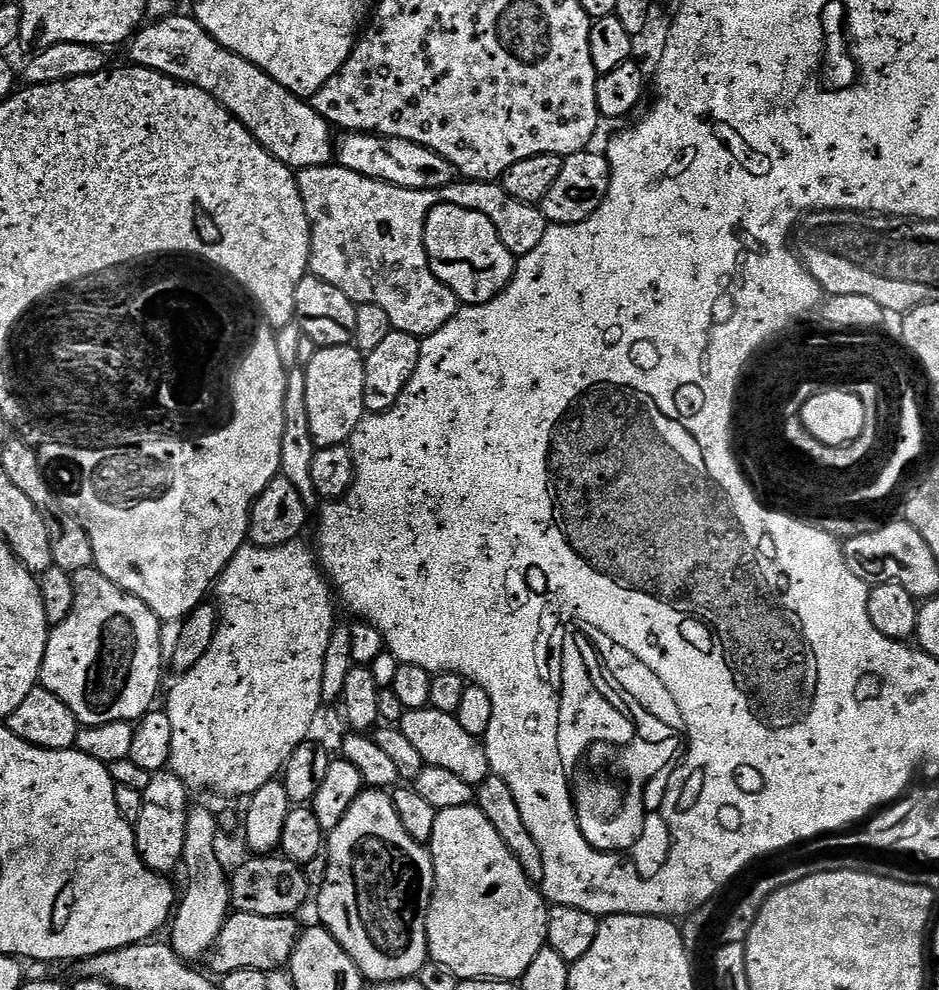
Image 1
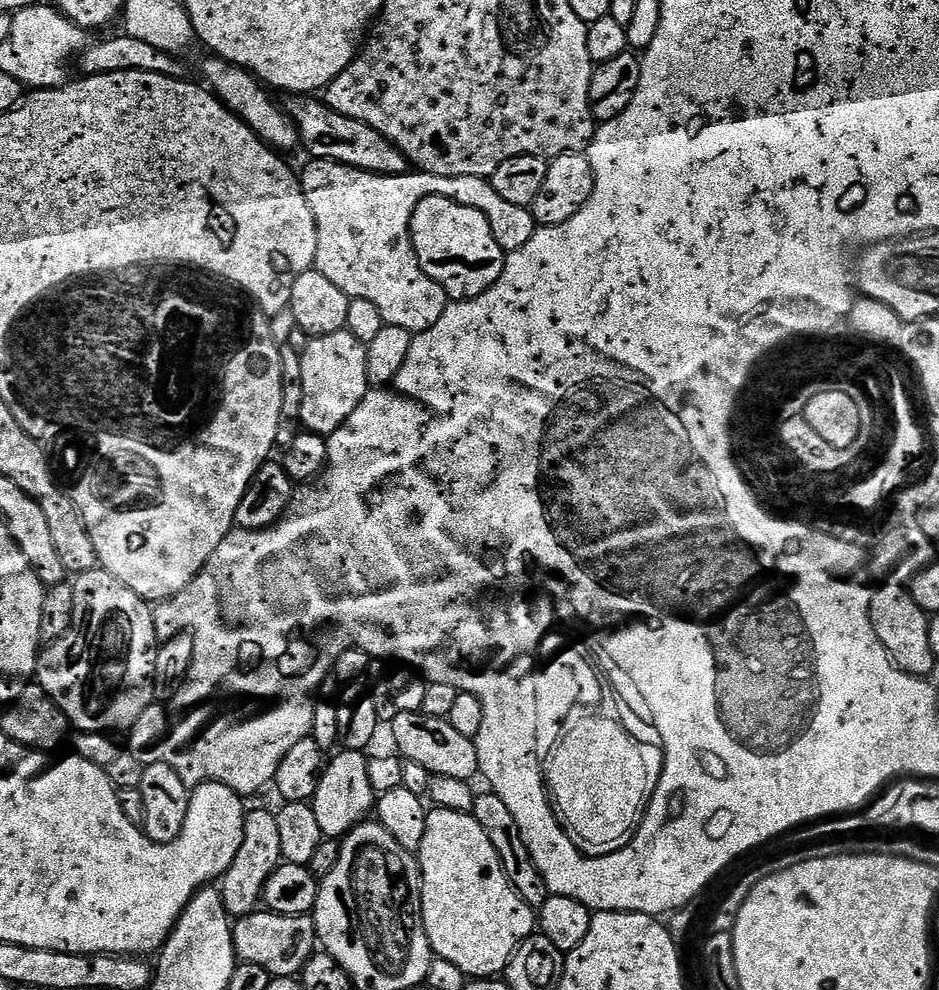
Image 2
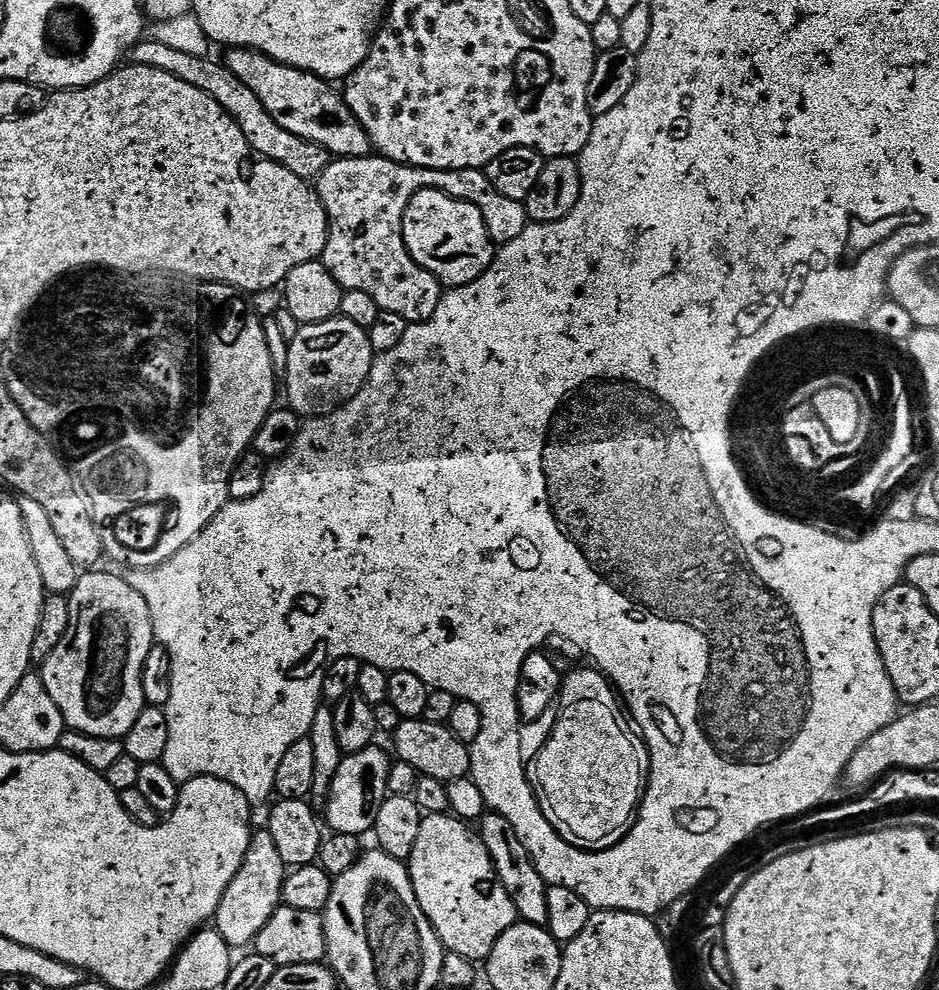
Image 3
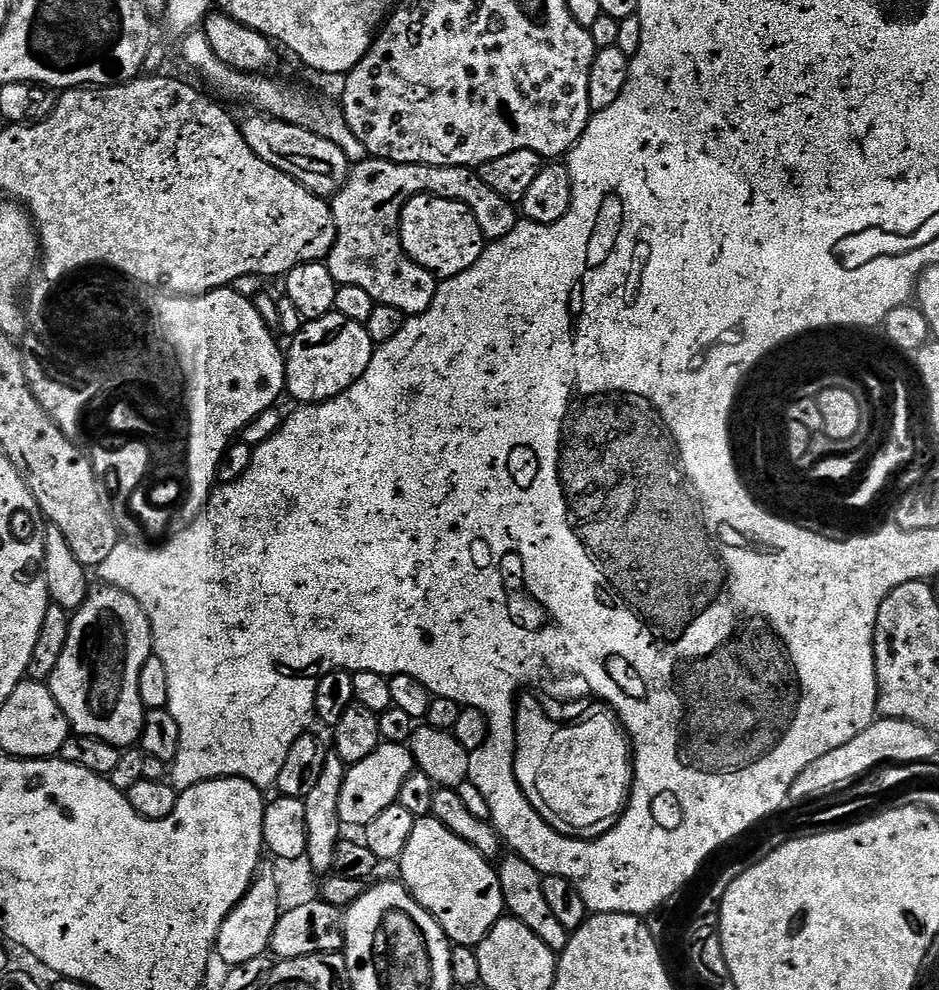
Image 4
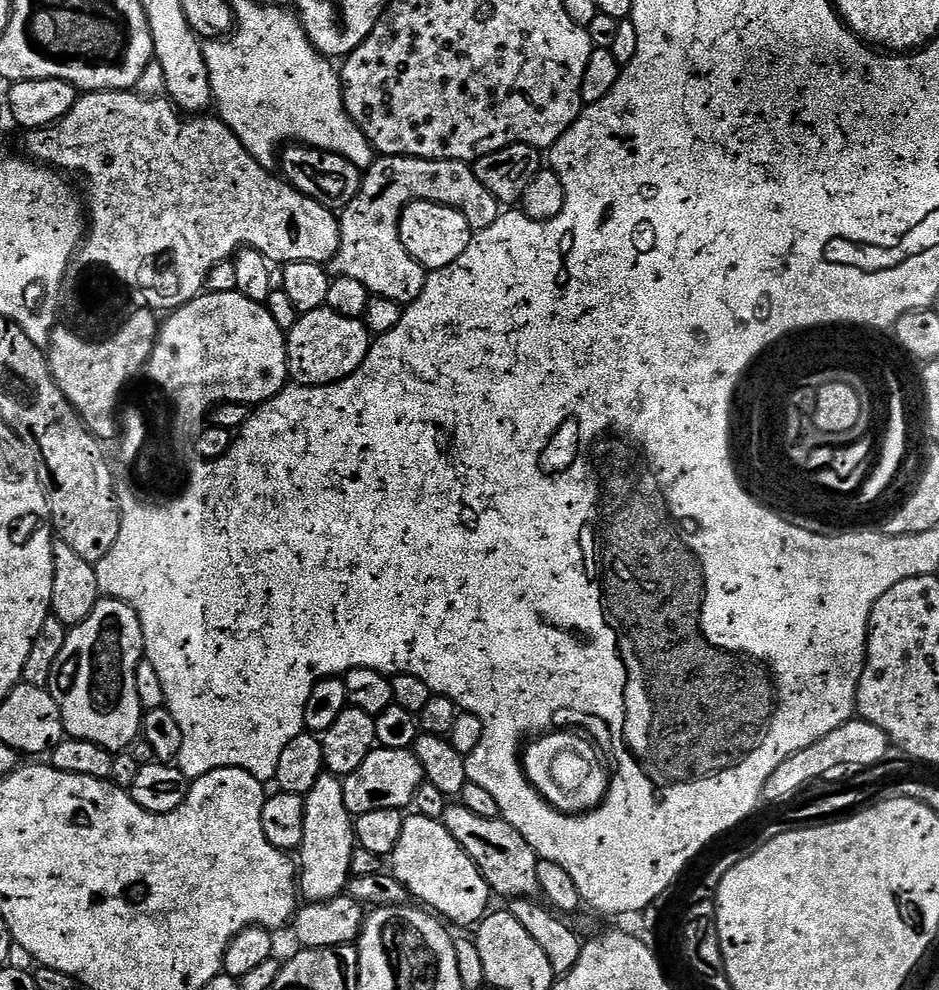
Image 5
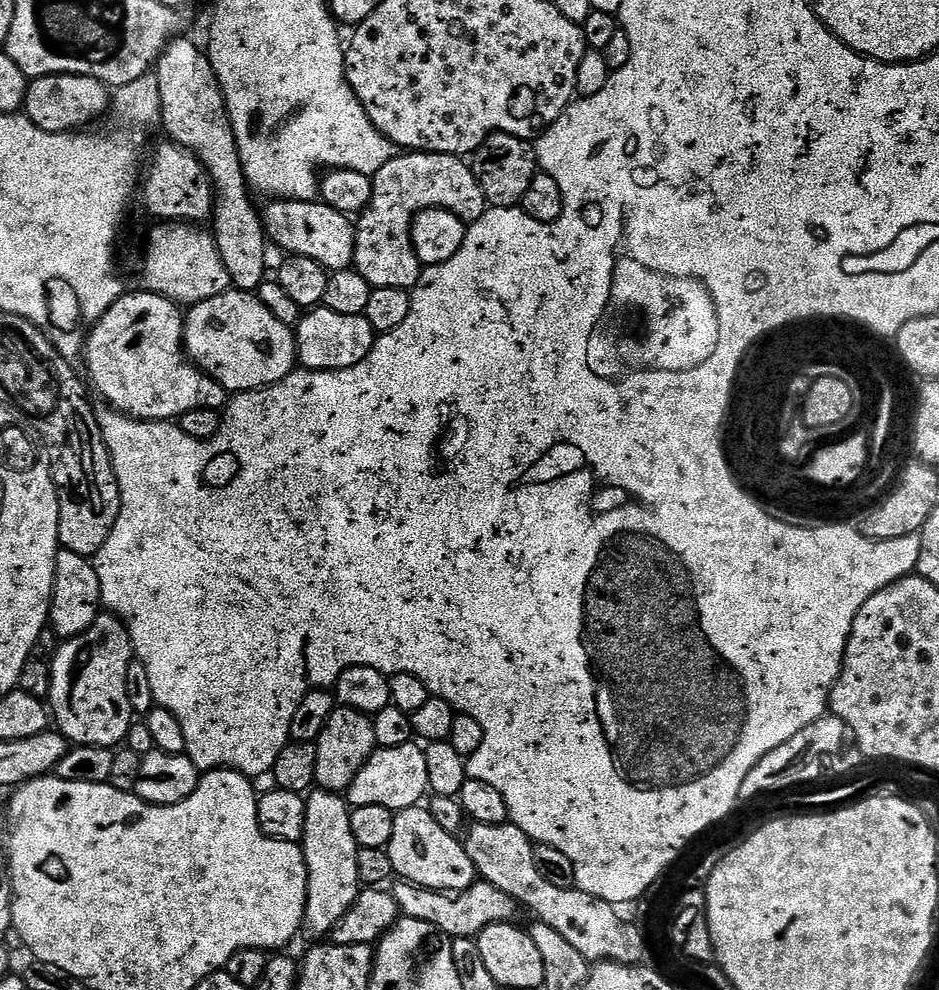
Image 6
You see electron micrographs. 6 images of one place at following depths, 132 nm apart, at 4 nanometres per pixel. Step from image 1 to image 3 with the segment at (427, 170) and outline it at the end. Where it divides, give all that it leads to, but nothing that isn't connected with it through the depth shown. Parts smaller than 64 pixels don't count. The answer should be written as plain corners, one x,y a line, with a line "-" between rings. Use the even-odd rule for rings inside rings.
229,48
226,55
228,55
226,66
234,74
234,78
238,78
238,82
242,82
242,86
250,86
250,90
254,90
258,102
262,102
262,106
266,106
270,118
274,118
274,122
278,122
278,126
282,126
282,130
286,130
306,142
317,144
318,147
336,158
373,155
374,149
366,130
354,118
348,105
344,103
343,95
337,89
335,92
332,89
335,87
329,81
323,80
321,76
292,68
289,64
277,64
263,52
253,52
251,48

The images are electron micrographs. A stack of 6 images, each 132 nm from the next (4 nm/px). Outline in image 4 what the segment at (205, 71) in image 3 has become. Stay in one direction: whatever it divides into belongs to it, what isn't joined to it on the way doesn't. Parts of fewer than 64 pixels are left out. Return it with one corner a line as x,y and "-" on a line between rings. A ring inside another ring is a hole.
252,114
242,120
242,131
245,142
270,166
282,170
290,178
294,178
306,190
310,190
321,198
331,198
342,190
348,180
350,161
348,155
334,142
314,134
297,124
285,120
275,120
267,114

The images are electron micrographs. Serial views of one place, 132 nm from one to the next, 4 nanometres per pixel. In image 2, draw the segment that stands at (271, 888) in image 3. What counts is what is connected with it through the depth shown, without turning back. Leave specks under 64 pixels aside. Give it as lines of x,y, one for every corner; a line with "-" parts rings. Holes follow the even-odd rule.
256,808
244,818
242,846
238,846
238,854
234,854
234,862
230,862
230,870
222,873
218,887
220,897
224,899
224,909
229,917
249,916
261,907
264,887
274,874
274,870
282,863
282,838
278,834
276,812
267,812
264,808

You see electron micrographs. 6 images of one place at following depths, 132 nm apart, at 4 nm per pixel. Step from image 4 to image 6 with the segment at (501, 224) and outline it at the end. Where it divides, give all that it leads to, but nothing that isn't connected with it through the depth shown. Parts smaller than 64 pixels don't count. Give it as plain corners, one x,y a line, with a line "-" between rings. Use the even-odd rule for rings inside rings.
414,152
398,154
382,170
372,177
372,197
368,207
360,213
355,221
356,249
354,250
354,271
362,274
366,282
374,288
403,288
411,290
420,280
422,265
416,257
412,245
412,220
420,212
431,208
441,208
471,226
483,218
490,205
478,186
478,178
471,167
459,156
447,156
441,152

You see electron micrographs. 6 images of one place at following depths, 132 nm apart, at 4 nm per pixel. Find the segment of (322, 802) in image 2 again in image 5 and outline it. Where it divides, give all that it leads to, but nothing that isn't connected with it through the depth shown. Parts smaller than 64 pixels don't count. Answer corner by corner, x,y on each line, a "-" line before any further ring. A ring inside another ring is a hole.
376,746
366,758
366,762
362,762
362,766
354,770
354,774
343,777
343,782
346,810
352,813
353,817
358,817
370,814
370,810
407,809
418,786
425,783
425,778
415,751

